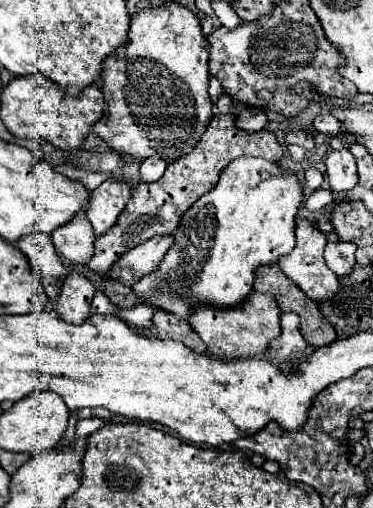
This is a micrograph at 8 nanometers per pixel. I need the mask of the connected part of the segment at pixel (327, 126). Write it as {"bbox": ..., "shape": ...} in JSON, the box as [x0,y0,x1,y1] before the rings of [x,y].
{"bbox":[312,112,346,138],"shape":[[[326,112],[318,114],[318,116],[314,118],[312,126],[314,126],[318,132],[322,132],[322,134],[330,134],[330,136],[342,136],[342,138],[346,138],[346,132],[342,130],[340,120],[334,118],[332,114],[326,114]]]}

